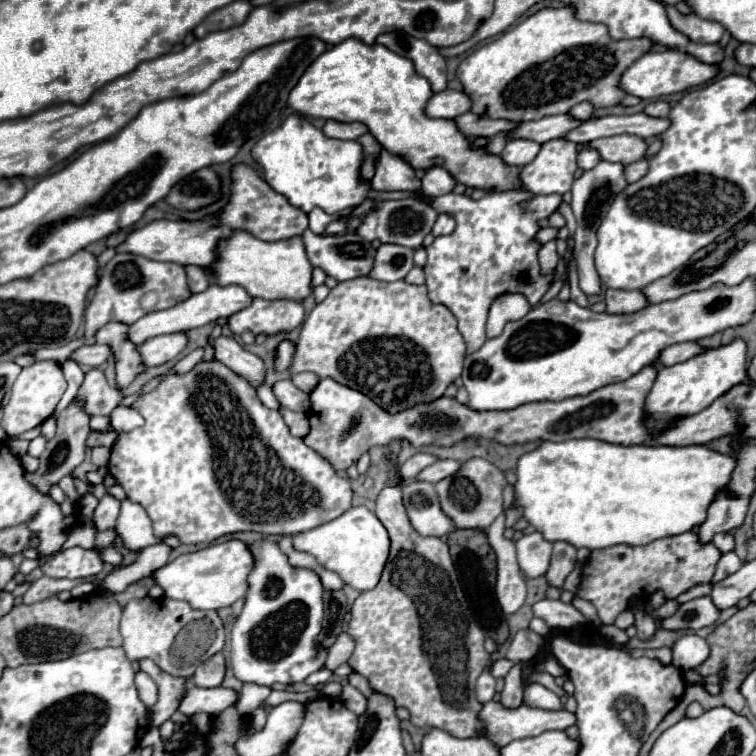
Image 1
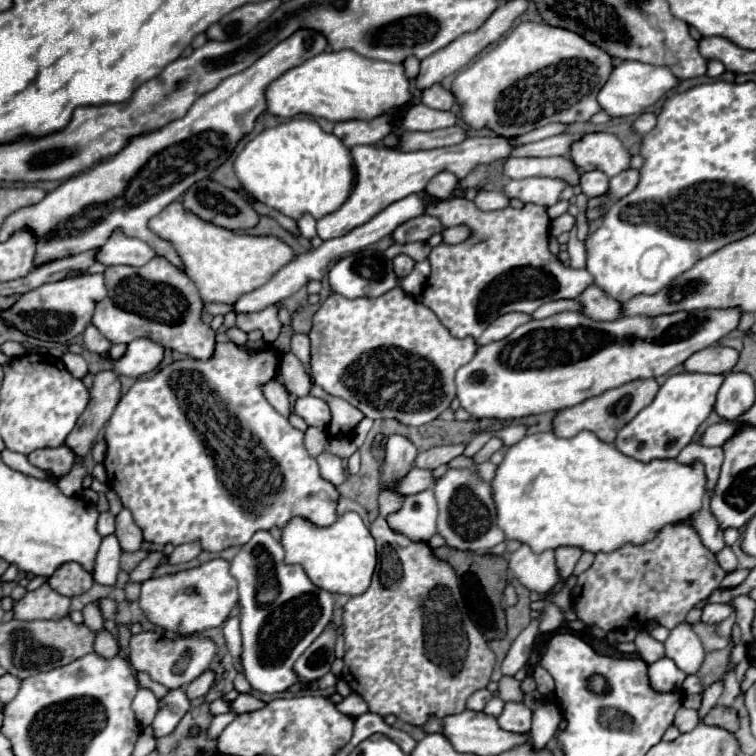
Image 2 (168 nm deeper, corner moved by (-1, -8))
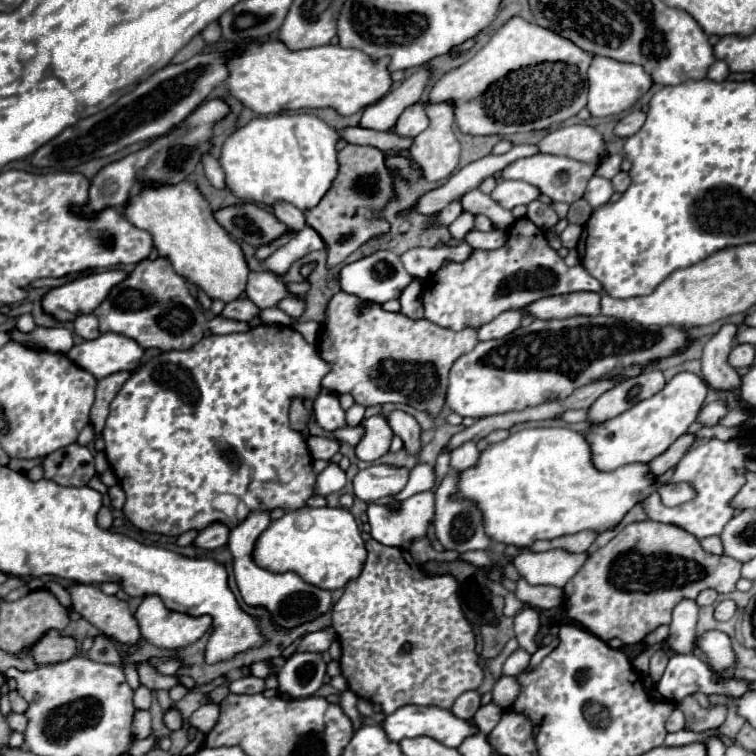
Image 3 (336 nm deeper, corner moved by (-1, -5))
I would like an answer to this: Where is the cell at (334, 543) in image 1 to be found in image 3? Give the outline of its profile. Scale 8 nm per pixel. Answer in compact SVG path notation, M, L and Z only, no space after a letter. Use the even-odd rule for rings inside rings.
M301 507L297 511L287 511L261 533L253 559L273 573L295 571L303 581L333 591L361 575L361 565L365 565L365 541L349 509Z

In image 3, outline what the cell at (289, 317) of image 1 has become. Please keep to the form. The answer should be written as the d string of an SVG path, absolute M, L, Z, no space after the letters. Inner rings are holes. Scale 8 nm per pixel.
M248 298L235 299L235 301L227 303L227 305L225 305L225 309L223 309L223 317L245 323L249 323L249 321L251 321L253 317L257 317L259 313L260 310L257 305Z

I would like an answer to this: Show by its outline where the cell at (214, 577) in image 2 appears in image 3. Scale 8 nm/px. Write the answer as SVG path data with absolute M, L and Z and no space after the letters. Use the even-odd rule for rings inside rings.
M157 595L143 597L135 611L135 619L139 623L141 635L163 649L179 649L197 641L213 623L209 615L189 617L187 613L171 611Z

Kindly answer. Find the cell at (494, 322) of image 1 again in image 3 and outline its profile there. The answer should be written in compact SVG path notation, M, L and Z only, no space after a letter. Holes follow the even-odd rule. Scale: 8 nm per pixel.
M505 311L501 313L501 317L495 317L491 323L483 325L477 333L479 333L479 341L489 341L489 339L501 339L509 333L513 333L519 325L521 325L521 311Z

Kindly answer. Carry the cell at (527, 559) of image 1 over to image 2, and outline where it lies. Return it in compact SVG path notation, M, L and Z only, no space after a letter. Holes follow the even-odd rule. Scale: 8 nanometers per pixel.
M521 544L509 558L509 572L531 592L547 594L561 582L553 550L535 554L527 544Z

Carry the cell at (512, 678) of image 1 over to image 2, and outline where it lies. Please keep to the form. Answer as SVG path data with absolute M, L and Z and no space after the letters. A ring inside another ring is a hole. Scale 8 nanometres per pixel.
M507 702L503 708L503 714L497 718L499 726L507 732L515 734L527 734L531 730L531 708L527 708L521 702Z

